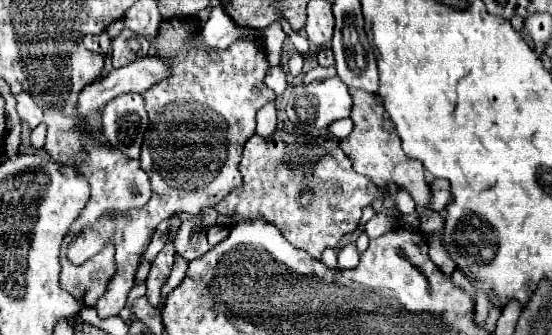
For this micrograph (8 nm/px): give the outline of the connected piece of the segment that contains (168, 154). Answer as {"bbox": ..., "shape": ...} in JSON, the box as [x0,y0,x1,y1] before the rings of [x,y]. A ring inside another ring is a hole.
{"bbox":[68,16,276,318],"shape":[[[190,16],[164,20],[154,42],[160,54],[170,54],[174,58],[174,66],[170,78],[144,92],[150,126],[144,136],[140,166],[150,176],[150,202],[140,210],[130,210],[126,214],[126,224],[120,230],[116,230],[116,220],[100,218],[94,226],[84,228],[68,248],[70,262],[82,264],[108,244],[115,246],[117,273],[109,282],[106,294],[96,302],[100,318],[118,316],[124,308],[142,252],[154,228],[166,216],[176,212],[200,214],[206,206],[216,206],[226,194],[242,184],[238,170],[242,146],[254,134],[256,112],[276,98],[276,94],[262,84],[270,62],[258,40],[240,38],[220,52],[204,52],[202,48],[186,50],[182,48],[182,38],[190,36],[190,32]],[[170,36],[174,36],[174,40],[170,40]],[[254,86],[260,88],[260,94],[252,92]]]}

